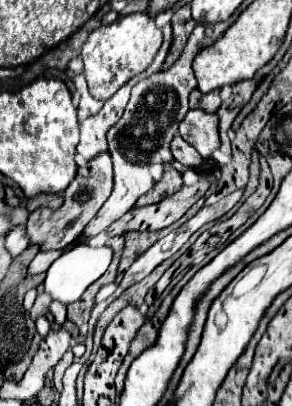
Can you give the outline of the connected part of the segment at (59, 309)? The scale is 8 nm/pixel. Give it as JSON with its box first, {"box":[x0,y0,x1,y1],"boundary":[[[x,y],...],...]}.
{"box":[48,301,67,326],"boundary":[[[52,301],[48,309],[49,309],[50,314],[54,316],[54,322],[56,322],[58,326],[62,326],[62,324],[64,324],[64,320],[67,320],[66,305],[58,301]]]}

